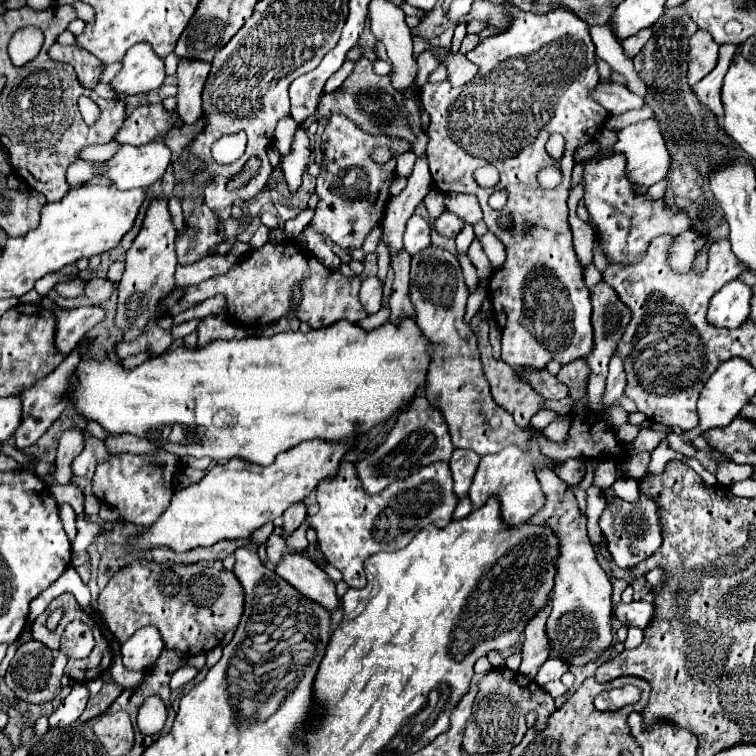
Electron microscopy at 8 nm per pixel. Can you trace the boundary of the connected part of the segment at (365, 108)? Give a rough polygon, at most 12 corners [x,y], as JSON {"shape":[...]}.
{"shape":[[361,56],[339,90],[325,94],[317,122],[343,114],[373,136],[415,144],[405,98],[391,74]]}

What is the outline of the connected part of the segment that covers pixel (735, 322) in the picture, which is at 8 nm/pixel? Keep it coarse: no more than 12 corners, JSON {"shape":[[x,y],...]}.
{"shape":[[733,280],[711,298],[707,320],[739,328],[751,314],[751,286]]}

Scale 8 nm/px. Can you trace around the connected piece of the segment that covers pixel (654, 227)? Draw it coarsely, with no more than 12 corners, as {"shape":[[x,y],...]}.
{"shape":[[623,154],[587,162],[585,208],[609,264],[637,264],[649,242],[691,230],[651,200]]}

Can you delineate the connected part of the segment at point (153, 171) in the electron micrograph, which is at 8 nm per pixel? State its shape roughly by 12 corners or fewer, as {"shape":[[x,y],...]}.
{"shape":[[165,142],[121,146],[105,176],[117,188],[147,188],[171,162]]}

